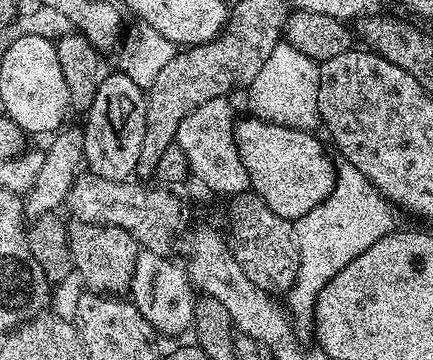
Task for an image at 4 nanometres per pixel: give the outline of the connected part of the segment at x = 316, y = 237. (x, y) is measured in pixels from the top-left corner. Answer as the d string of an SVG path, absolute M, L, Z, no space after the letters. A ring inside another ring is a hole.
M357 169L353 175L349 175L349 187L331 192L328 199L311 209L311 213L296 220L299 273L295 285L287 293L287 299L293 302L287 307L287 315L298 332L308 332L312 328L313 310L319 293L335 277L335 273L359 257L359 253L363 253L372 243L394 230L392 213L385 196L380 195L375 185L371 185L371 181L367 181L367 177L363 177L363 173Z

